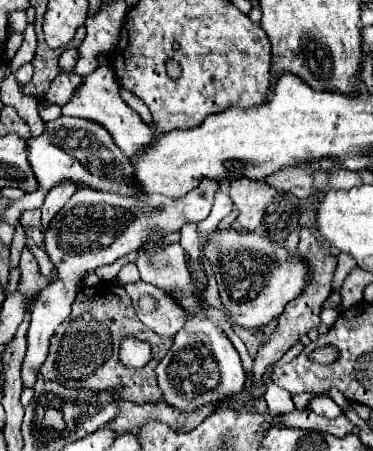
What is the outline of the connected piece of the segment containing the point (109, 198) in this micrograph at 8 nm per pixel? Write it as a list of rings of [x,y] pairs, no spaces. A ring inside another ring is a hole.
[[[203,179],[197,189],[189,191],[181,199],[169,199],[165,195],[121,195],[109,191],[95,191],[89,187],[81,187],[69,203],[53,217],[49,229],[45,229],[45,251],[51,263],[57,267],[57,279],[53,279],[41,293],[37,295],[31,307],[31,325],[27,331],[27,355],[21,367],[23,387],[35,387],[37,375],[45,357],[49,353],[49,339],[71,313],[71,303],[79,291],[79,283],[91,269],[99,269],[103,265],[111,265],[119,257],[137,251],[149,241],[161,239],[169,233],[179,231],[185,223],[203,221],[213,207],[215,193],[221,189],[219,179]]]

